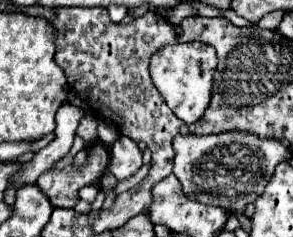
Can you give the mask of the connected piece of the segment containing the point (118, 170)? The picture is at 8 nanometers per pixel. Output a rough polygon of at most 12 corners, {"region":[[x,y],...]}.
{"region":[[121,135],[111,145],[109,171],[117,179],[141,167],[139,145]]}

